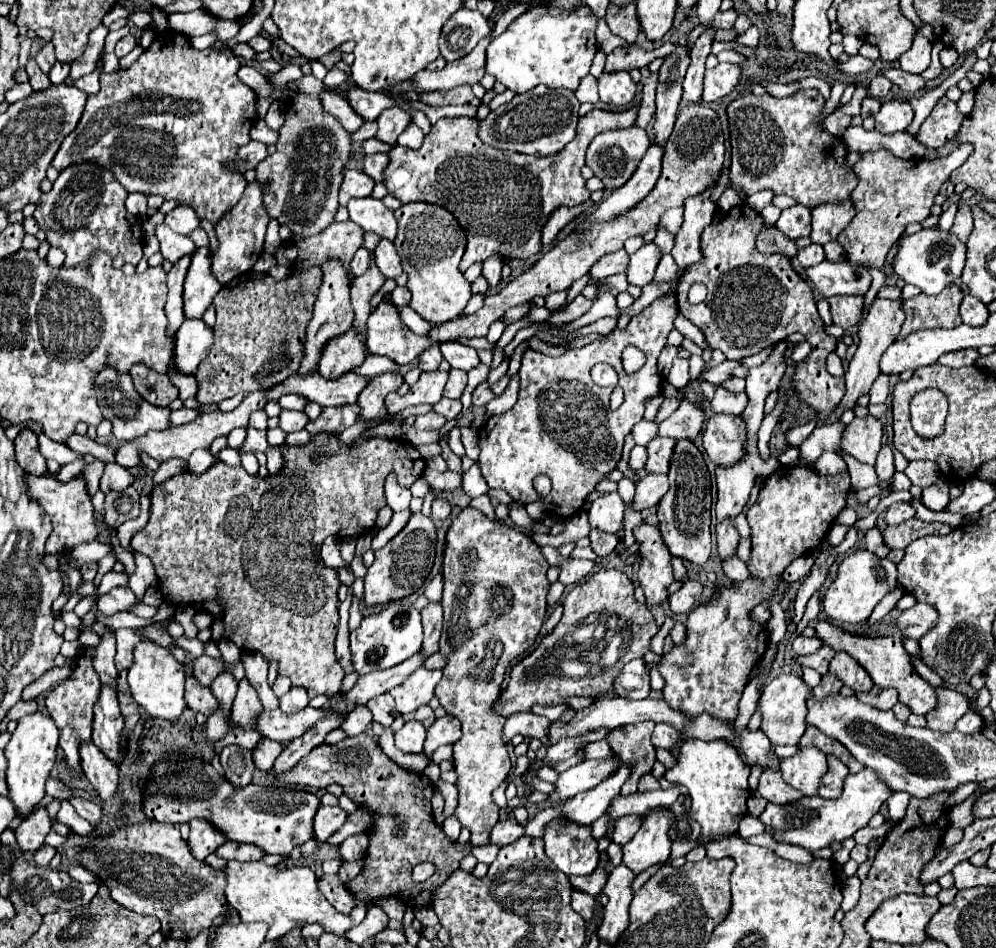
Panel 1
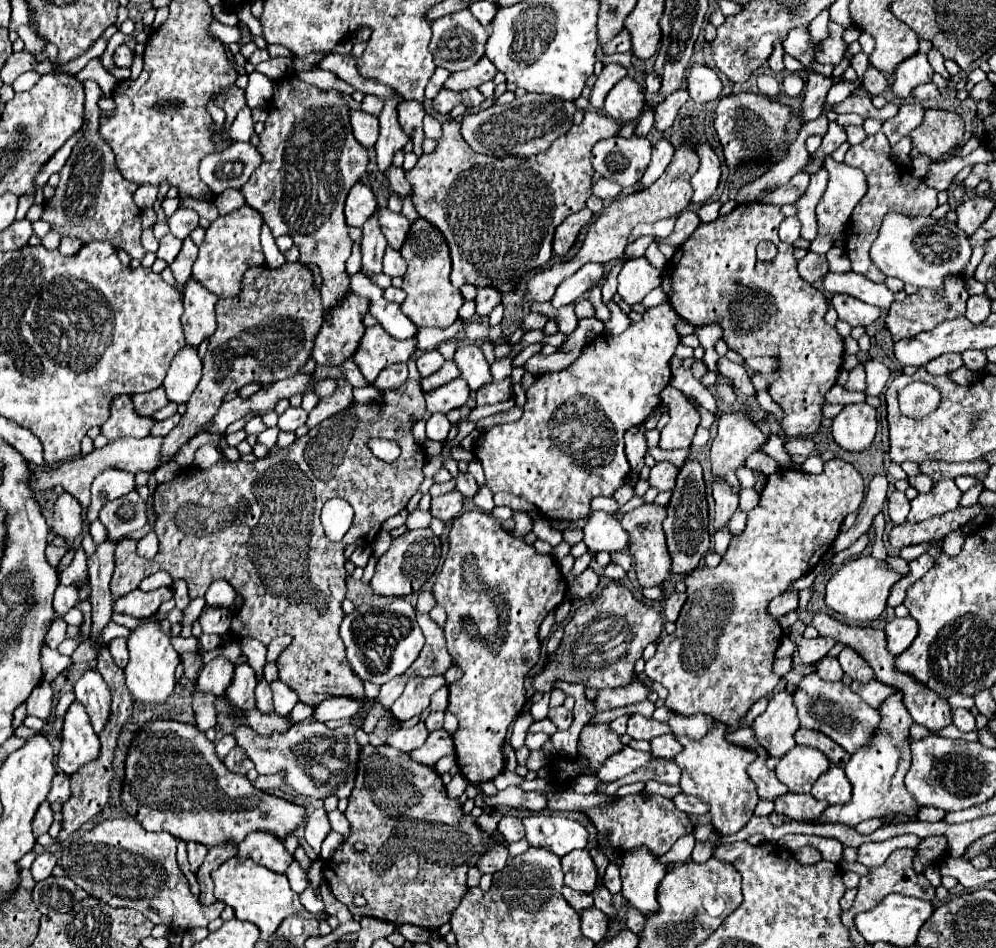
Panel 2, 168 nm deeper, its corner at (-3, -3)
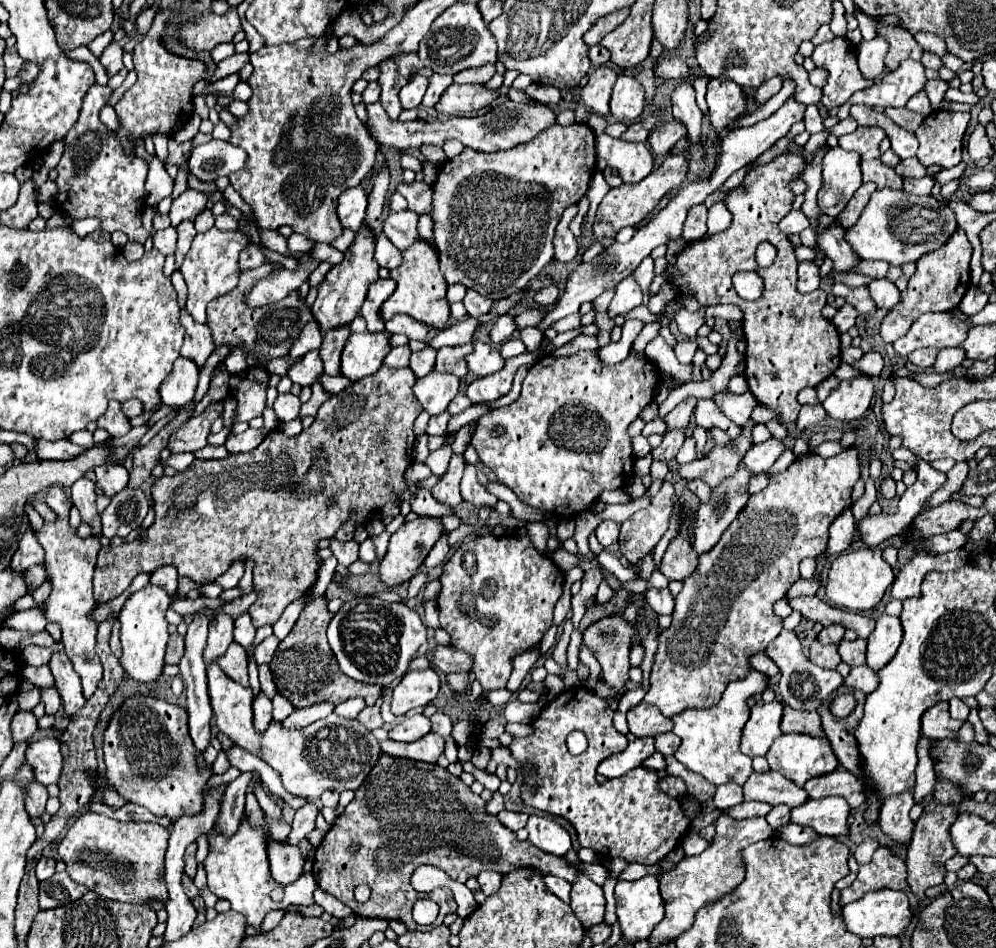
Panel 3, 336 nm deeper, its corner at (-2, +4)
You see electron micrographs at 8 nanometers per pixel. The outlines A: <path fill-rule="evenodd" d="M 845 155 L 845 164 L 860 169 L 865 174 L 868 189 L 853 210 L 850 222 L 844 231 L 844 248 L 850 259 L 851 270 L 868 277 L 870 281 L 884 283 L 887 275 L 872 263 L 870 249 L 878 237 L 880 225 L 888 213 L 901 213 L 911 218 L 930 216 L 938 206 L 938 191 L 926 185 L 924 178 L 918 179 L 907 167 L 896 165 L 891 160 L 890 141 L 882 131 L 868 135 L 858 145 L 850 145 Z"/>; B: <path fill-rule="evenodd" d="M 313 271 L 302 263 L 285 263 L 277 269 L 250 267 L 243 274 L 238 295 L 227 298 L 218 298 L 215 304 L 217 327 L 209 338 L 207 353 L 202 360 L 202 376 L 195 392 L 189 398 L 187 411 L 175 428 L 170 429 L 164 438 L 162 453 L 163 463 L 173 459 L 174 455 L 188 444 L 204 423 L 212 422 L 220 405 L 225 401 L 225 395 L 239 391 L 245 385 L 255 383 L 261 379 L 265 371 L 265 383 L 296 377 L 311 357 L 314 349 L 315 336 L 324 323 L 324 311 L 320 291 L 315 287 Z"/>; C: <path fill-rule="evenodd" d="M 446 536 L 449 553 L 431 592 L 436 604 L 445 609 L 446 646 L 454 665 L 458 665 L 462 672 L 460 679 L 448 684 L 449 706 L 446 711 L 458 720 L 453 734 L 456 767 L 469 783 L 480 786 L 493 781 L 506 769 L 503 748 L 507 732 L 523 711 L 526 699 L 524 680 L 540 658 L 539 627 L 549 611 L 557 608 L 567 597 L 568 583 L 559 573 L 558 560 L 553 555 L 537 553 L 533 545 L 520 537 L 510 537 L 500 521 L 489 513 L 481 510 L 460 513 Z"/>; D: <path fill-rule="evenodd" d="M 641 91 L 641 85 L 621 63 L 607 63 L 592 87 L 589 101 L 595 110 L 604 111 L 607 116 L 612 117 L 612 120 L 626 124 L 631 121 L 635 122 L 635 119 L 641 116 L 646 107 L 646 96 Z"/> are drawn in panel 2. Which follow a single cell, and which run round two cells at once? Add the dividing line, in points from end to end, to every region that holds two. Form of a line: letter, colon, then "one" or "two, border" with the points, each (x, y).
A: one
B: one
C: one
D: two, border (630, 74), (623, 76), (608, 91), (603, 102), (603, 110)

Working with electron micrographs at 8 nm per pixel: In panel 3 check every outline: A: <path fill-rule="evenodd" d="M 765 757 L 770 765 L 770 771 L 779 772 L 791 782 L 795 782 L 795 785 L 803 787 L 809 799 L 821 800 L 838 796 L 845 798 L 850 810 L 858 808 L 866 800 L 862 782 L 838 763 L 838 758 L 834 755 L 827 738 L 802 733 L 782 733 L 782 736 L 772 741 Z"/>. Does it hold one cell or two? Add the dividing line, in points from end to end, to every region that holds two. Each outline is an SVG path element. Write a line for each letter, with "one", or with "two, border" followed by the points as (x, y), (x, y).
A: two, border (840, 766), (829, 773), (810, 777), (803, 786)

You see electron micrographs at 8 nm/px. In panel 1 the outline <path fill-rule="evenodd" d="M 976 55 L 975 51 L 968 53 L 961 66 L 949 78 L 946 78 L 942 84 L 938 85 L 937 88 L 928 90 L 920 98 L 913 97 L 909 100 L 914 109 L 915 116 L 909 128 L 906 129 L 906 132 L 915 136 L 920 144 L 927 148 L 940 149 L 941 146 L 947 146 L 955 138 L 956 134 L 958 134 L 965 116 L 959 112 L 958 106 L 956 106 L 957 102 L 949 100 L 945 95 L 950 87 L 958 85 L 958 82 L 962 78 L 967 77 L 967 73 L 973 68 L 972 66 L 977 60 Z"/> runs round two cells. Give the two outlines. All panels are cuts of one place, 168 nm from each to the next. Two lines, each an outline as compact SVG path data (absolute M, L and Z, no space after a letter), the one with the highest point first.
M975 51L968 53L961 66L957 68L957 70L954 71L954 73L949 76L949 78L946 78L942 84L938 85L937 88L928 90L928 92L924 93L924 95L920 96L920 98L913 97L909 100L912 108L914 109L915 116L912 119L909 128L906 129L908 134L917 136L920 125L922 122L924 122L927 116L929 116L930 112L932 112L934 106L936 106L937 101L940 100L942 96L946 95L946 92L950 87L958 85L958 82L960 82L962 78L967 77L967 73L973 68L972 66L977 60L976 55L977 54Z
M942 96L920 125L916 140L927 148L940 149L941 146L947 146L958 134L965 117L956 104Z

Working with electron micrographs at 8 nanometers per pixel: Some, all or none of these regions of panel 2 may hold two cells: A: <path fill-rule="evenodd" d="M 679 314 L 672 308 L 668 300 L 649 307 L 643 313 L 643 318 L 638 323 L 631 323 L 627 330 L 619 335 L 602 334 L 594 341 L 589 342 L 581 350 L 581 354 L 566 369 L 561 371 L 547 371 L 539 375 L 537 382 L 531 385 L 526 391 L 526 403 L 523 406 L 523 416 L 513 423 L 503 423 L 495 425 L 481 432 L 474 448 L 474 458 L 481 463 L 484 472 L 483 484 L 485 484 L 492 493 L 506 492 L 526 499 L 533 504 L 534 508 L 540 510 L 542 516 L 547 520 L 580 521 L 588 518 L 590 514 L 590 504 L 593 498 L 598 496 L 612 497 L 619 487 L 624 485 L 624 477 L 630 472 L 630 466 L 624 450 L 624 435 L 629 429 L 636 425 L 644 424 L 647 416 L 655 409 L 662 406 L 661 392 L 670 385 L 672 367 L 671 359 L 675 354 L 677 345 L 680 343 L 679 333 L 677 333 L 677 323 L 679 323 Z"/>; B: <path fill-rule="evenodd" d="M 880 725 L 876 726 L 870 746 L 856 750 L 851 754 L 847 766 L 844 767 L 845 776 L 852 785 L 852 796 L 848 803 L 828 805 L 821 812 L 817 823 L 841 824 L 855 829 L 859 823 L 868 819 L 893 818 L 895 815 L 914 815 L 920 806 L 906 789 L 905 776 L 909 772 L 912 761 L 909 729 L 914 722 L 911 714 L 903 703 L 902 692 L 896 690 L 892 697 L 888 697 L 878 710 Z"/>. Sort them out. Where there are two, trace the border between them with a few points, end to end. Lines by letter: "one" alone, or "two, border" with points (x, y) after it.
A: one
B: one

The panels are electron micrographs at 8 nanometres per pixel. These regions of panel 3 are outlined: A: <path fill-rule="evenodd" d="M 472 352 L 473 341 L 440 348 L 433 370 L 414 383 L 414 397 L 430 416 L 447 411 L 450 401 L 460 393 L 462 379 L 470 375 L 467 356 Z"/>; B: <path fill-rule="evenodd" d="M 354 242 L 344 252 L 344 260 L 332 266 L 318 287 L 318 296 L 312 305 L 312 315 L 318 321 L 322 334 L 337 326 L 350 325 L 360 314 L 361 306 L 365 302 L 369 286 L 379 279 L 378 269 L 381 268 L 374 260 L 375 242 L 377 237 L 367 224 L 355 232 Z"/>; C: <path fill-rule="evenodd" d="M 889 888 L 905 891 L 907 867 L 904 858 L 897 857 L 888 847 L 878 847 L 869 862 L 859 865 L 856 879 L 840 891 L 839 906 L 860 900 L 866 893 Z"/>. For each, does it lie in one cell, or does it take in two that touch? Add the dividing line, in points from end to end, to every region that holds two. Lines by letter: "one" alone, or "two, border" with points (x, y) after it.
A: two, border (433, 369), (452, 373), (461, 380)
B: one
C: one

